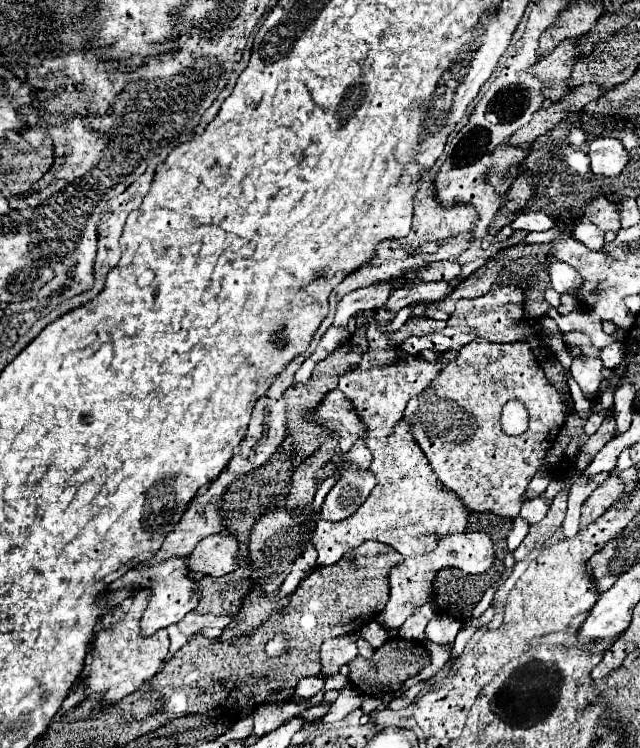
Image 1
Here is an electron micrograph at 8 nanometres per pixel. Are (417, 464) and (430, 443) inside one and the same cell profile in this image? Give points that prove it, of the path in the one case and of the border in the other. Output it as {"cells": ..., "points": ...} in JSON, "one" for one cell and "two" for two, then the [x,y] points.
{"cells":"two","points":[[402,420],[410,425],[411,435],[429,460],[435,473],[437,473],[439,481],[447,489],[454,491],[454,494],[459,496],[460,499]]}

